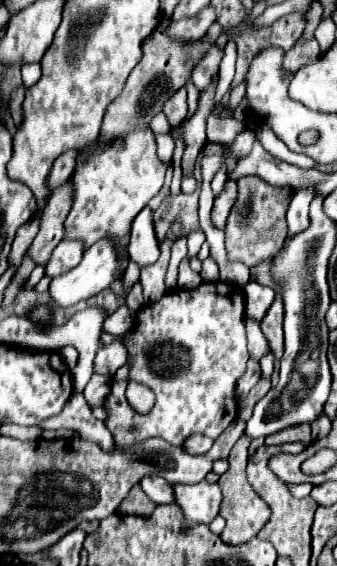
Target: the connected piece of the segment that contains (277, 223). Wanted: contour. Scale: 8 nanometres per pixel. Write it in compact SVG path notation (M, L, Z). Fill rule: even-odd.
M243 176L237 180L237 184L239 184L237 204L233 206L227 226L225 226L227 258L231 262L243 262L247 266L253 266L259 262L269 262L273 258L273 254L279 250L279 244L287 236L285 212L293 198L293 190L275 188L255 176Z

